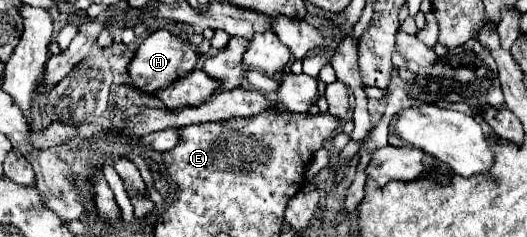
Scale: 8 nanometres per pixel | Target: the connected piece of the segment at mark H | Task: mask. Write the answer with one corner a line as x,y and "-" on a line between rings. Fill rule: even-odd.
159,29
155,33
151,33
137,49
135,49
135,57
127,67
127,83
139,87
145,93
153,93
159,91
161,87
171,85
177,77
187,75
189,71
195,69
197,61
201,59
201,55
197,53
197,47
193,47
189,41
181,39
179,35
173,35
165,29

